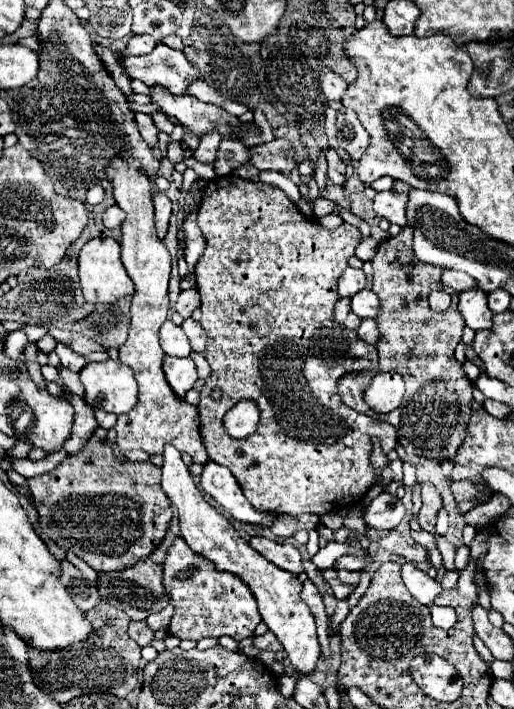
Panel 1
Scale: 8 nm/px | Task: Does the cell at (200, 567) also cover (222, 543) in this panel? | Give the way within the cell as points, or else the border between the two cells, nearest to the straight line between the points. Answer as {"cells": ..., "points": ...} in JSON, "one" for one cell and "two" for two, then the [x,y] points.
{"cells":"two","points":[[181,536],[187,540],[189,547],[192,547],[196,552],[212,561],[219,568],[219,571],[237,574],[253,591]]}

